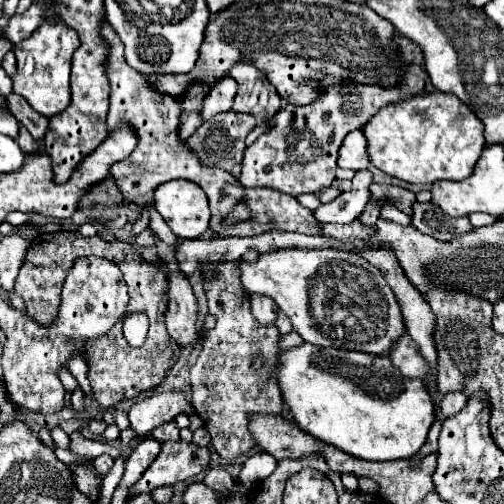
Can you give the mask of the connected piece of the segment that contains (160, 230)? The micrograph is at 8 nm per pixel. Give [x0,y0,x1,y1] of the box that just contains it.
[149,207,177,249]

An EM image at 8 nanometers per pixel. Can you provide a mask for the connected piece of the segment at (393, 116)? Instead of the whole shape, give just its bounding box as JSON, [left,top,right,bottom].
[363,91,485,183]

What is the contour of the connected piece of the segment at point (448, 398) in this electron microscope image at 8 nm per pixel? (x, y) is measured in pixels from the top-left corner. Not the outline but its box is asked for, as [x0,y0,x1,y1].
[440,392,468,418]

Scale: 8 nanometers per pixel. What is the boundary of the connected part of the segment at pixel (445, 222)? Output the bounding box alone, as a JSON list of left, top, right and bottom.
[413,203,473,241]

